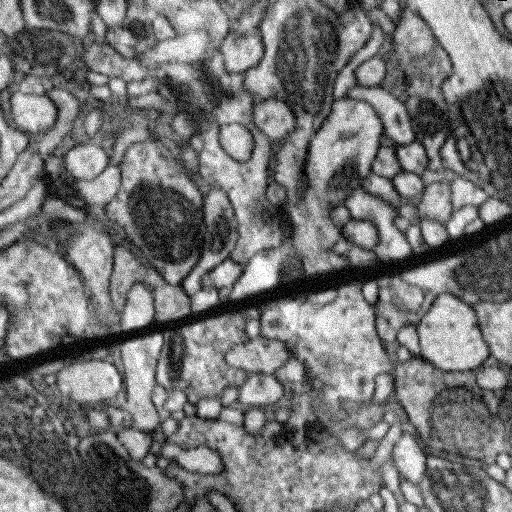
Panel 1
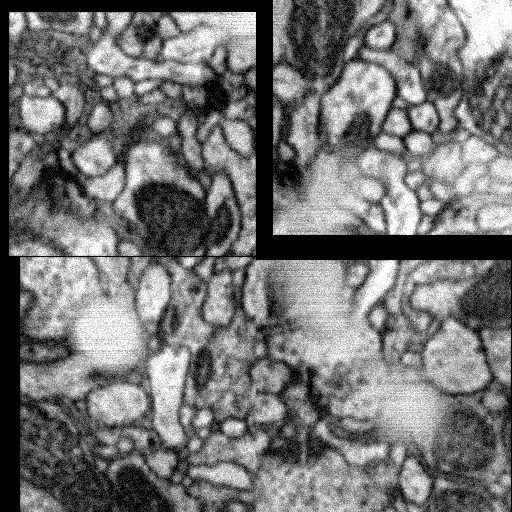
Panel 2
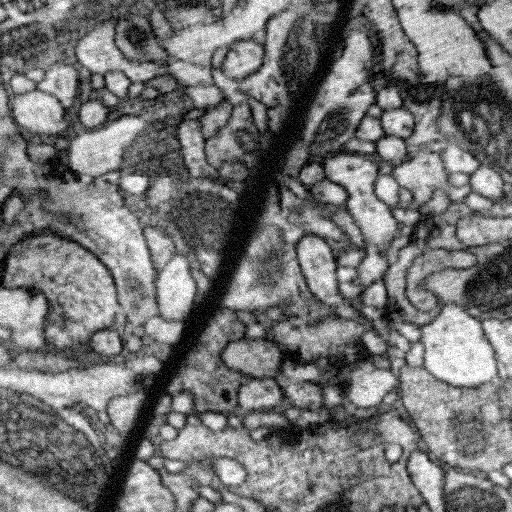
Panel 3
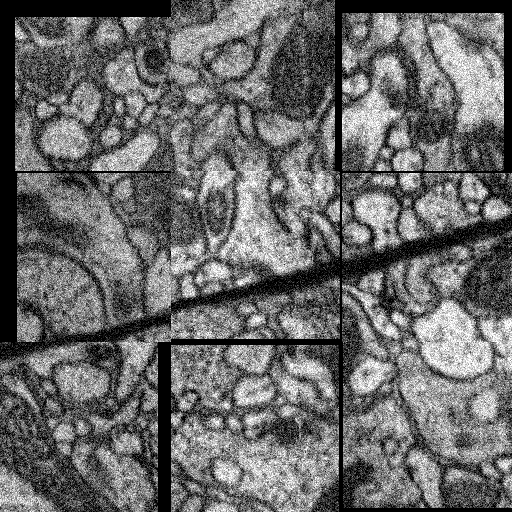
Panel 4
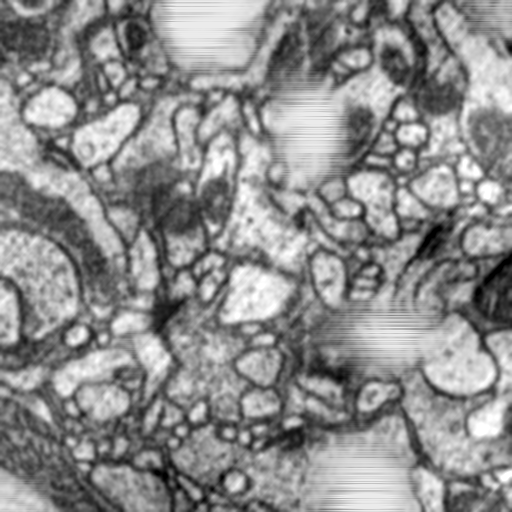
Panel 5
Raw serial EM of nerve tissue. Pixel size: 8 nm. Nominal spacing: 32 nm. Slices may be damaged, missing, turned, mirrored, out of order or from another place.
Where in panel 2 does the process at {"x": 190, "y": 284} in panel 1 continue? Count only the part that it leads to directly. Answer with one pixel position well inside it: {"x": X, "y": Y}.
{"x": 225, "y": 219}

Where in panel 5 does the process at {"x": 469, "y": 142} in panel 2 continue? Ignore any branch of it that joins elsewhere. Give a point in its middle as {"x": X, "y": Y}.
{"x": 469, "y": 170}

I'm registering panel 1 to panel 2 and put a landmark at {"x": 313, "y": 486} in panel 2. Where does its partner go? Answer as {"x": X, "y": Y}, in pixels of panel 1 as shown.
{"x": 311, "y": 470}

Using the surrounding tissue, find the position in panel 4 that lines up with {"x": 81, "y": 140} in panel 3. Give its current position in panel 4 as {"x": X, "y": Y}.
{"x": 98, "y": 162}

